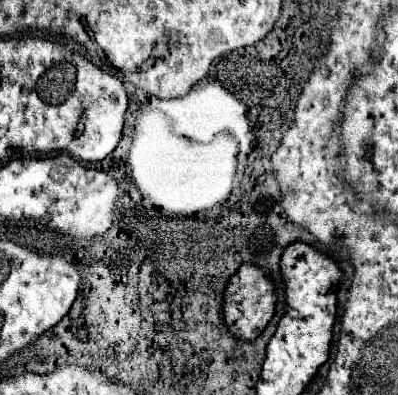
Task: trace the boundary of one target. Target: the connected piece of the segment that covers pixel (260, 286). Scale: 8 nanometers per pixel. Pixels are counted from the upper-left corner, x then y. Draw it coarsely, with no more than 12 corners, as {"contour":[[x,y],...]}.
{"contour":[[243,263],[225,289],[225,323],[255,339],[275,315],[275,281]]}

